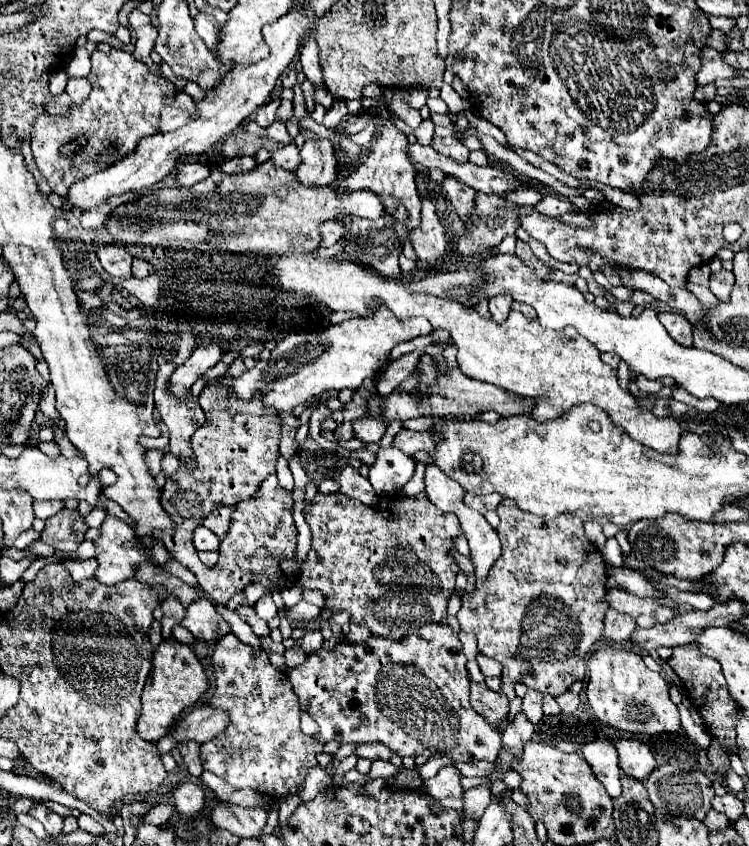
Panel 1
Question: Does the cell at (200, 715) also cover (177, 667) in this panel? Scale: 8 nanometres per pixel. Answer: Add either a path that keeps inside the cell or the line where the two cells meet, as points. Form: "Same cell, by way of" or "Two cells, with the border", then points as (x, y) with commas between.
Two cells, with the border (170, 733), (170, 729), (176, 726), (176, 723), (178, 723), (181, 716), (187, 710), (203, 701)

